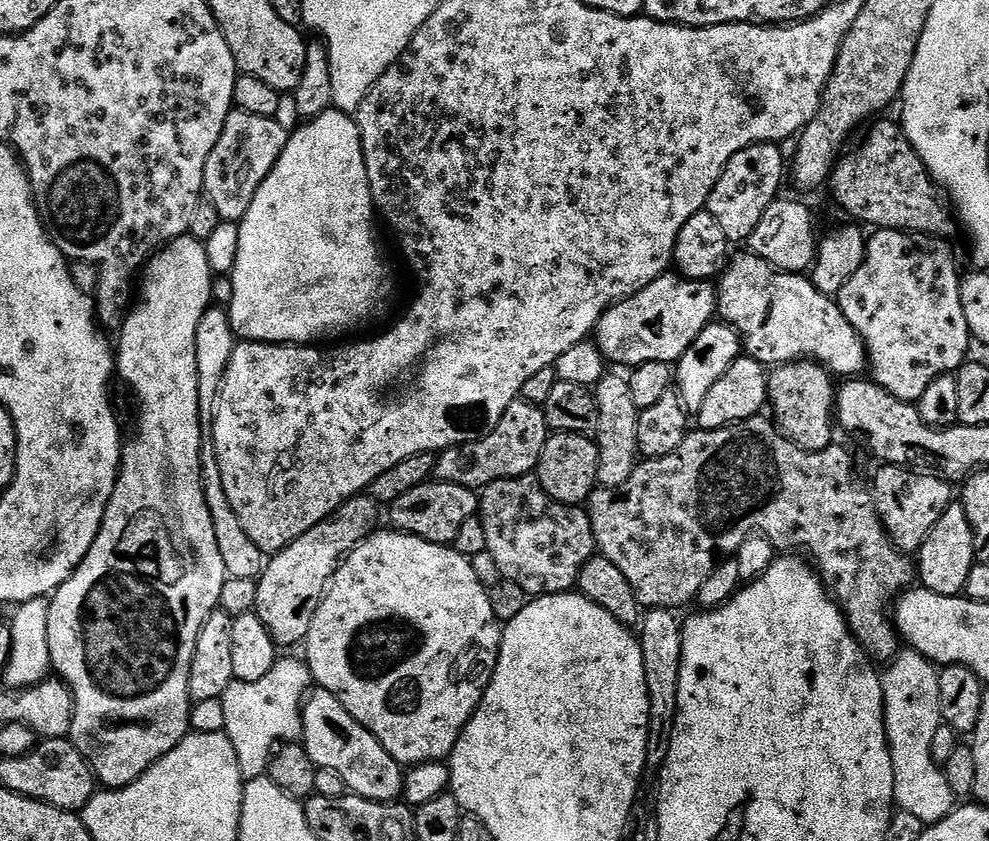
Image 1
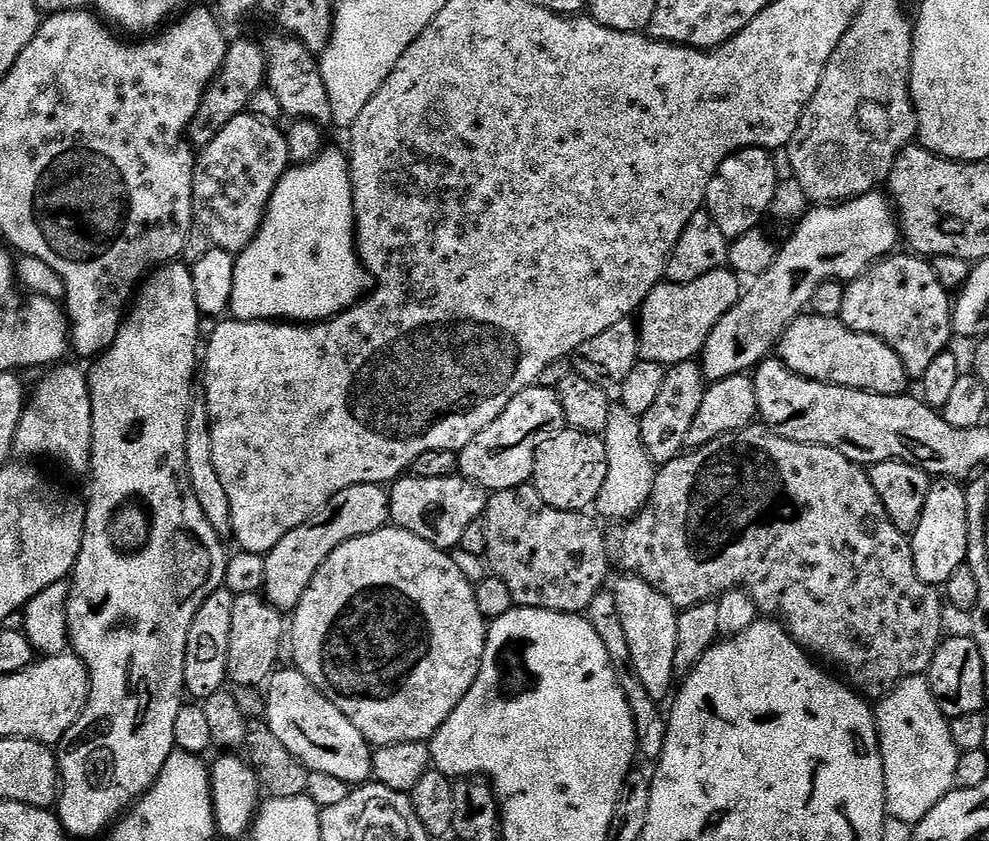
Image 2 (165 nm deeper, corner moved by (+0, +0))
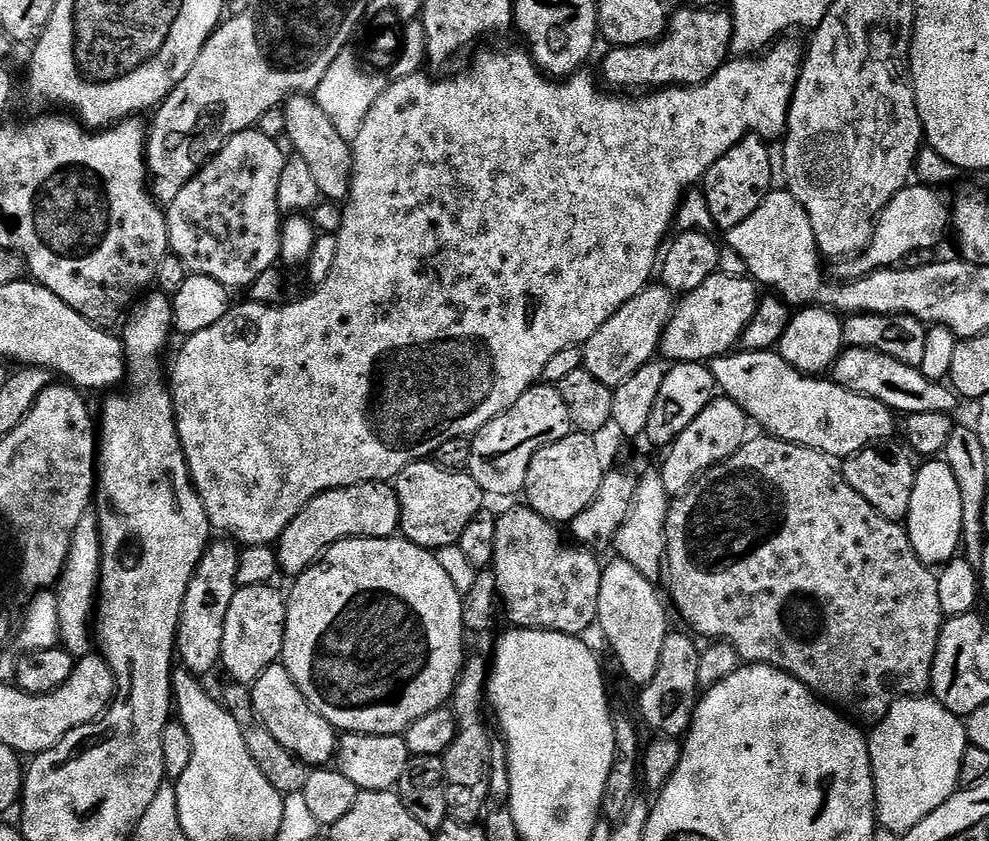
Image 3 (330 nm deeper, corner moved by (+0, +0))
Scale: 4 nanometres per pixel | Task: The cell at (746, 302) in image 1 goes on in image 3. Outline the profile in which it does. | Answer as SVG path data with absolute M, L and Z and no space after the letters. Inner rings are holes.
M845 347L832 365L830 376L846 390L874 398L896 414L952 414L958 403L956 393L947 383L926 378L919 368L912 368L881 352L873 352L871 348Z

